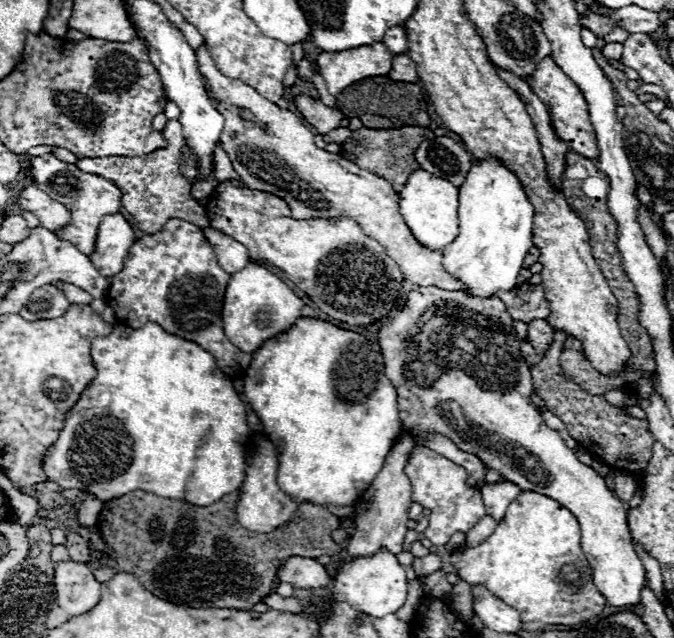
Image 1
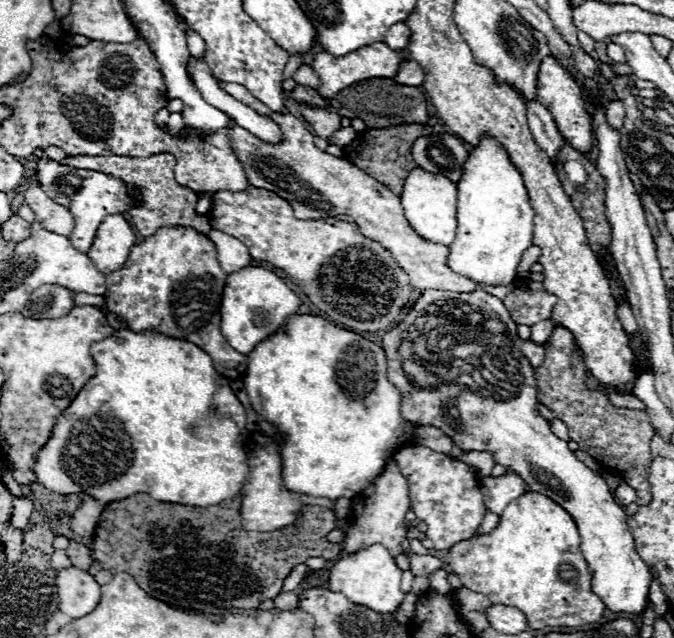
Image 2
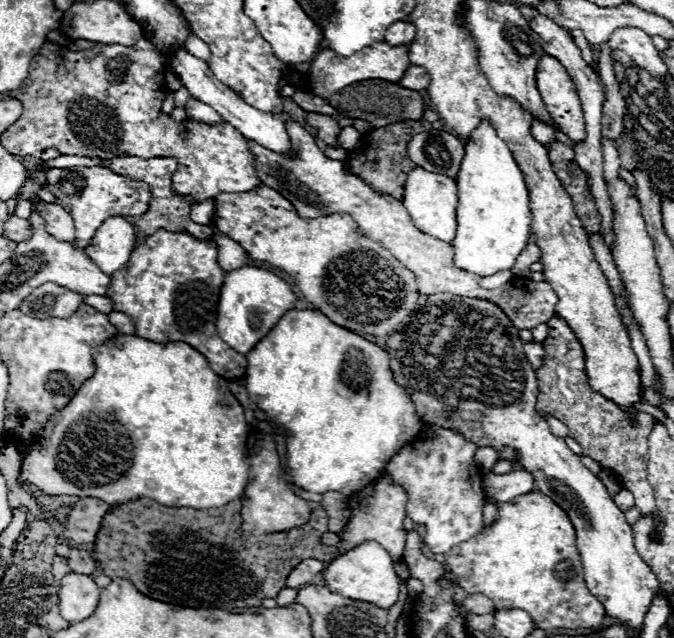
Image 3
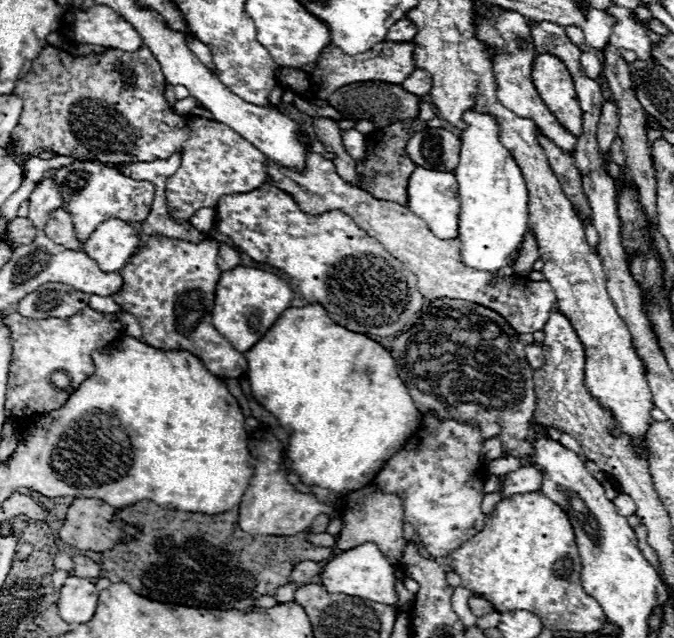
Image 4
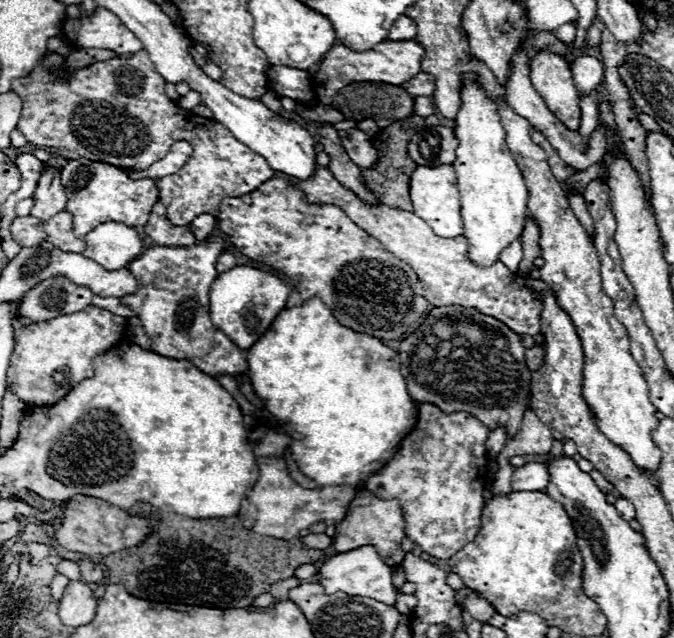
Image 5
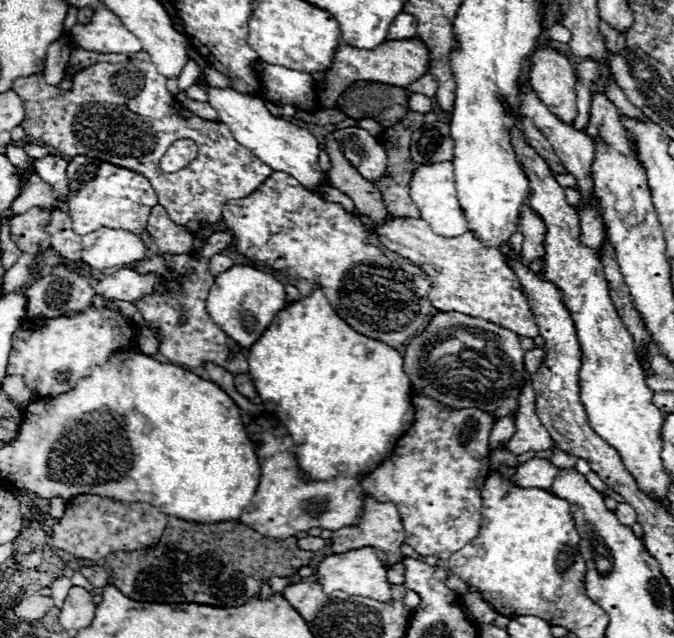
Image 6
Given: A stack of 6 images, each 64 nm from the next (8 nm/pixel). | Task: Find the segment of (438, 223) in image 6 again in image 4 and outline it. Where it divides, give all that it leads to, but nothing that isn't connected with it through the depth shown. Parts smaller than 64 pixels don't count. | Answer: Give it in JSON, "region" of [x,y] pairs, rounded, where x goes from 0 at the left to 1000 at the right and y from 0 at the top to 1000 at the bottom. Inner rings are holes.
{"region":[[[617,260],[605,282],[605,326],[620,335],[638,361],[656,373],[671,376],[680,370],[680,332],[682,332],[682,307],[680,307],[680,288],[677,276],[668,270],[650,270],[650,266],[632,266]]]}

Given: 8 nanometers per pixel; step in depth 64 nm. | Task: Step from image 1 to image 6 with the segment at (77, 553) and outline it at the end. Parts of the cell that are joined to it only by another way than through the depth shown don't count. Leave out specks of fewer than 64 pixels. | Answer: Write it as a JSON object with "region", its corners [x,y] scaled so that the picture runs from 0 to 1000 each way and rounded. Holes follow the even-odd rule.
{"region":[[[134,887],[134,890],[122,890],[122,900],[128,903],[128,909],[142,918],[142,922],[154,922],[160,912],[160,897],[148,887]]]}

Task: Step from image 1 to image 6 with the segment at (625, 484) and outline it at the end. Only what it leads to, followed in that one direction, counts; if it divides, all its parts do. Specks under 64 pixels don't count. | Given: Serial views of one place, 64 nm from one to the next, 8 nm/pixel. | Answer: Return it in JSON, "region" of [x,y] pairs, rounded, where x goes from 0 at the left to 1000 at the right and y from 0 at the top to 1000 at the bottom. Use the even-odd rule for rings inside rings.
{"region":[[[917,790],[914,812],[923,818],[923,824],[938,824],[944,818],[944,803],[935,790]]]}

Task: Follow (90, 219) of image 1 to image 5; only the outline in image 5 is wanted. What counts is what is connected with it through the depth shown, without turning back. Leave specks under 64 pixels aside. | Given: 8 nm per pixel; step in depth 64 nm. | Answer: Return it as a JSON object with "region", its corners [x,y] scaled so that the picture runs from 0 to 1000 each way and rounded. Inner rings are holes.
{"region":[[[113,248],[110,254],[95,257],[92,288],[98,292],[98,307],[101,307],[98,332],[107,335],[110,361],[116,364],[119,373],[125,373],[134,361],[139,361],[145,351],[154,351],[154,348],[178,348],[178,351],[187,351],[193,357],[214,357],[220,348],[226,323],[234,317],[234,295],[228,292],[228,285],[223,279],[196,282],[190,276],[190,270],[181,263],[172,263],[172,260],[163,260],[154,254],[134,254],[128,248]]]}

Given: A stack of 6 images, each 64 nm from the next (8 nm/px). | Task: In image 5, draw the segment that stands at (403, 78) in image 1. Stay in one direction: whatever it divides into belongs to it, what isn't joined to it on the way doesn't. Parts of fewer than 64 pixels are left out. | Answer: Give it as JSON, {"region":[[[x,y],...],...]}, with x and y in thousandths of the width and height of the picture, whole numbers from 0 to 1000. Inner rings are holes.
{"region":[[[623,113],[608,129],[602,129],[602,135],[596,135],[596,138],[611,150],[641,150],[644,147],[644,122],[632,113]]]}

